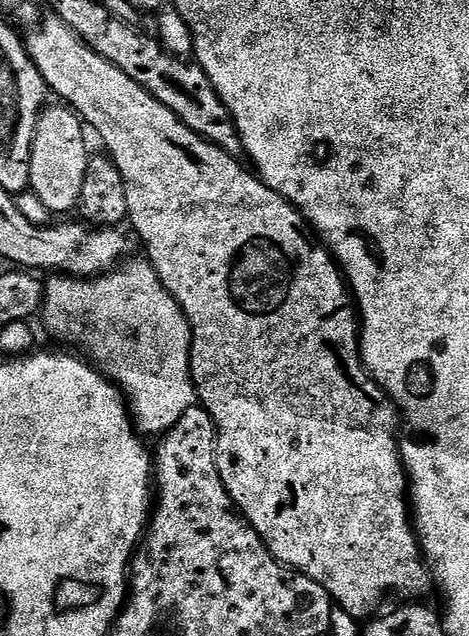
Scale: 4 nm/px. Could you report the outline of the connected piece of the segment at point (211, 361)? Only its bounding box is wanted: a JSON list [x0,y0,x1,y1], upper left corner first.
[23,16,431,620]

